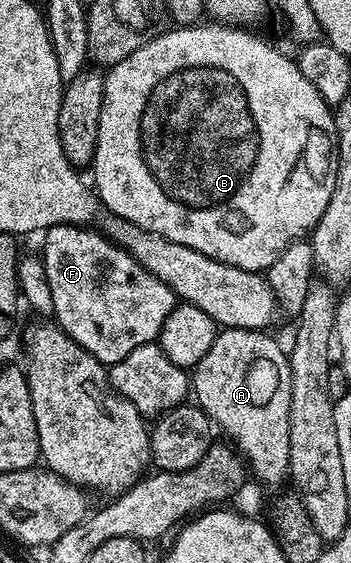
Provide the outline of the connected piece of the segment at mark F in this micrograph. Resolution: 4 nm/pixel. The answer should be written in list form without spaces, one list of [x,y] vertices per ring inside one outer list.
[[[59,224],[53,228],[47,229],[43,233],[44,249],[42,255],[44,258],[44,265],[46,266],[46,278],[50,278],[50,294],[54,298],[54,306],[51,310],[51,315],[54,317],[55,323],[63,328],[65,334],[70,338],[74,338],[74,342],[78,342],[85,348],[85,350],[94,358],[98,358],[100,363],[105,366],[111,366],[122,362],[122,358],[126,358],[126,354],[130,354],[130,350],[138,350],[138,346],[143,344],[153,343],[159,337],[162,326],[166,322],[166,318],[170,313],[176,309],[178,297],[172,288],[146,269],[135,260],[131,253],[125,248],[121,248],[119,244],[113,242],[107,235],[101,234],[99,236],[96,232],[91,232],[91,227],[77,226],[75,224]]]

